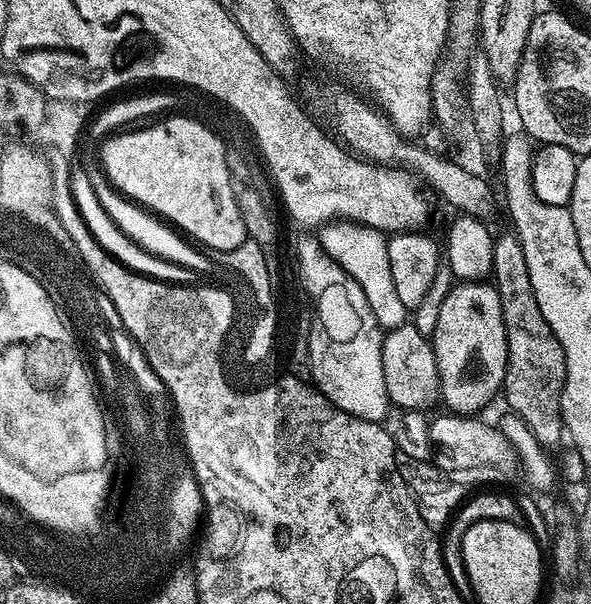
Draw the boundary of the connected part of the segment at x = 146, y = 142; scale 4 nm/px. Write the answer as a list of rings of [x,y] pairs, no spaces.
[[[172,116],[169,120],[154,122],[149,132],[135,135],[131,130],[124,130],[119,134],[109,135],[103,141],[105,144],[100,152],[99,163],[113,188],[129,200],[151,210],[169,225],[175,226],[197,245],[209,249],[212,248],[212,214],[234,212],[234,208],[223,157],[218,154],[216,140],[208,135],[206,127],[207,123],[191,120],[188,116]]]

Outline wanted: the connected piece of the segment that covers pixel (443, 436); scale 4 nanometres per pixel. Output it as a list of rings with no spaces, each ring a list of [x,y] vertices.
[[[443,414],[444,416],[440,416],[435,421],[434,419],[428,425],[428,447],[430,449],[430,460],[431,463],[435,464],[438,470],[442,470],[446,474],[450,474],[450,478],[454,478],[455,480],[468,482],[473,486],[504,486],[500,484],[504,484],[507,480],[512,480],[515,478],[516,474],[518,476],[518,457],[514,446],[503,436],[498,429],[495,423],[490,422],[487,424],[486,421],[480,420],[484,418],[477,418],[472,414]]]

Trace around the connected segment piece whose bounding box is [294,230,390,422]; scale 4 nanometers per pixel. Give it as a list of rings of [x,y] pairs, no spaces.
[[[300,230],[294,238],[300,242],[297,248],[300,252],[301,263],[304,264],[304,276],[308,288],[324,288],[324,296],[320,296],[320,324],[324,324],[324,336],[316,336],[316,340],[308,339],[307,363],[310,365],[311,383],[331,402],[346,414],[363,420],[384,422],[388,419],[390,401],[386,394],[386,380],[382,378],[382,346],[384,332],[374,318],[374,310],[370,310],[370,302],[366,302],[366,294],[362,294],[362,286],[326,254],[320,244],[319,235],[308,230]]]

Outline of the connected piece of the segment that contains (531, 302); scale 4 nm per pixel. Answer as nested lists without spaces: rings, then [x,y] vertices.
[[[507,230],[494,239],[494,262],[492,263],[491,279],[498,298],[502,302],[502,318],[506,326],[506,374],[502,396],[508,399],[507,407],[526,422],[526,426],[533,431],[538,442],[543,446],[556,444],[565,435],[564,419],[560,413],[560,403],[564,393],[564,379],[566,378],[566,354],[562,342],[550,330],[550,322],[542,318],[542,310],[538,310],[538,298],[534,298],[534,286],[530,286],[530,270],[526,270],[526,254],[522,254],[522,242],[516,237],[515,231]]]

